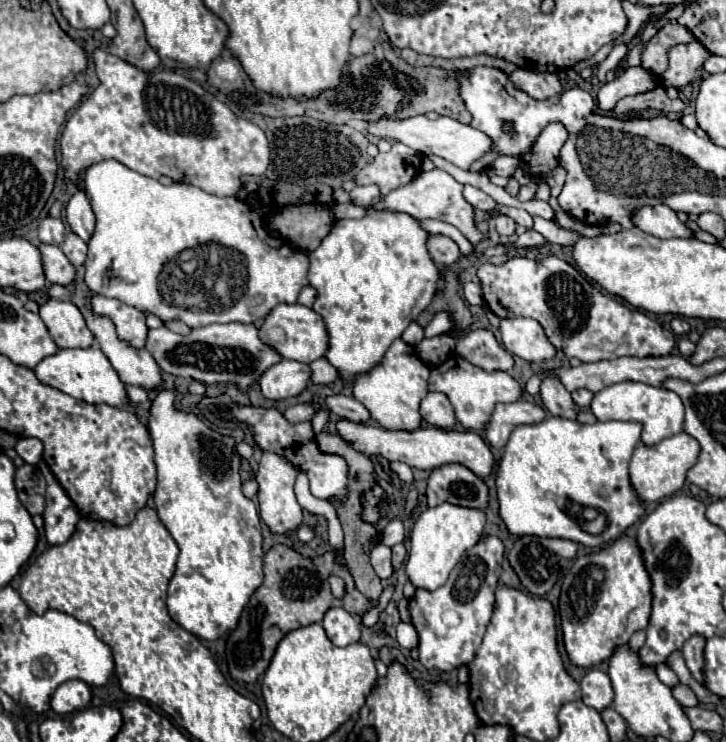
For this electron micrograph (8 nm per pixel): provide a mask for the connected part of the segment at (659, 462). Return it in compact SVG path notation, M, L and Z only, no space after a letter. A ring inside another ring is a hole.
M686 432L670 436L654 446L646 446L640 442L630 460L630 480L640 500L648 504L680 492L686 482L686 472L698 462L698 454L700 454L698 440Z

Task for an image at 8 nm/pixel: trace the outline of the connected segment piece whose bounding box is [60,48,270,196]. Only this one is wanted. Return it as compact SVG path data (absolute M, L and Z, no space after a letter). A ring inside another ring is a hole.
M96 48L94 66L100 86L68 118L60 138L66 178L78 182L78 172L114 158L150 176L170 176L214 196L236 196L240 176L262 176L270 162L266 134L238 118L200 84L172 72L144 72L126 60Z

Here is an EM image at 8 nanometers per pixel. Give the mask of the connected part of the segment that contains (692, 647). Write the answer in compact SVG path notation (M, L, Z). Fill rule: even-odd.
M692 636L684 644L684 650L682 650L692 678L700 684L704 684L704 678L706 678L704 672L702 672L702 668L704 668L704 644L706 644L706 640L702 636Z

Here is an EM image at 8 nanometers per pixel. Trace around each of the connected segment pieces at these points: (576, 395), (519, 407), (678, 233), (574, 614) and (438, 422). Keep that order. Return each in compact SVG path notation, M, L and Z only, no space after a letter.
M580 388L580 390L574 390L574 392L572 392L572 398L574 398L574 404L576 404L576 406L588 408L590 402L592 402L592 398L594 398L594 394L592 394L590 390L586 390L586 388Z
M518 400L512 404L498 404L492 420L486 426L486 440L492 448L502 450L508 442L510 432L520 424L538 424L546 418L544 410L528 400Z
M664 204L658 206L642 206L632 212L632 224L644 230L646 234L652 234L656 238L690 238L692 230L684 226L672 208L666 208Z
M622 536L598 552L576 558L562 580L558 612L564 648L578 668L592 668L610 660L636 630L644 630L650 618L650 578L642 568L634 538Z
M428 392L428 396L420 404L422 418L436 428L454 428L456 416L452 404L442 392Z

